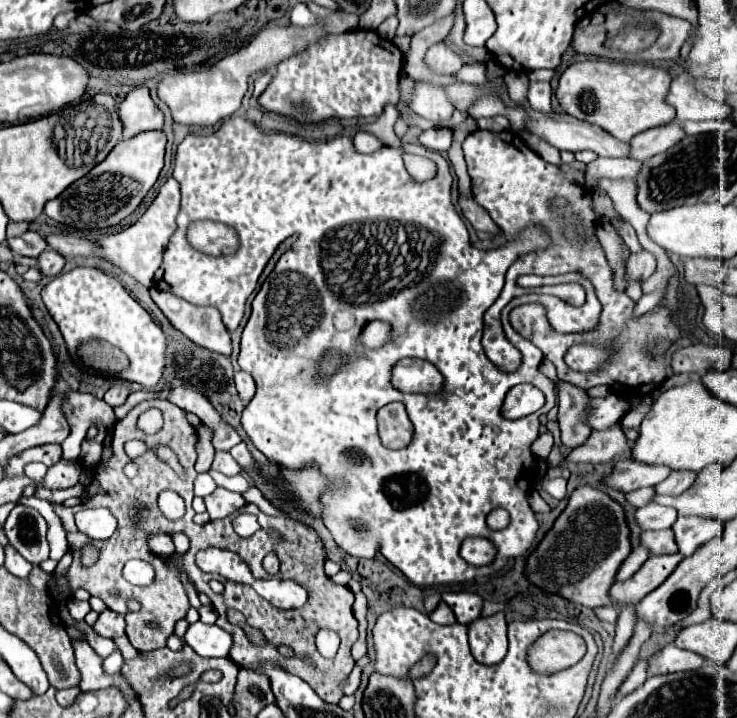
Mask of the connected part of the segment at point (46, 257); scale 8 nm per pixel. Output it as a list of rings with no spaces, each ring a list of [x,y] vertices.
[[[47,248],[37,260],[39,260],[39,270],[45,276],[57,276],[57,274],[61,274],[61,270],[65,266],[65,258],[51,248]]]

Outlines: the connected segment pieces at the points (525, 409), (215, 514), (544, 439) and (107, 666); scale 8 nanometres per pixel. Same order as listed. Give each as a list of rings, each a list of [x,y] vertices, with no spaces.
[[[517,384],[505,396],[501,413],[505,418],[523,418],[537,412],[545,404],[545,396],[531,384]]]
[[[215,488],[215,492],[205,498],[205,504],[207,504],[207,512],[209,512],[211,520],[219,520],[219,518],[231,516],[239,508],[243,508],[245,500],[237,492],[231,492],[225,488]]]
[[[547,431],[539,435],[539,438],[531,444],[531,452],[533,452],[533,456],[537,456],[537,458],[541,458],[541,460],[547,460],[547,456],[549,456],[549,452],[551,452],[553,445],[553,436]]]
[[[120,651],[113,652],[103,661],[103,668],[105,672],[109,675],[114,675],[121,669],[123,660],[124,659]]]

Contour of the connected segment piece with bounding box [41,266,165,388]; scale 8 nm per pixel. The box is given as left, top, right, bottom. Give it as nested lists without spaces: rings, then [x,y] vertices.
[[[73,268],[53,278],[43,288],[43,302],[63,332],[69,350],[75,354],[83,342],[109,342],[117,346],[127,358],[129,366],[123,370],[123,378],[137,382],[145,388],[155,388],[165,368],[165,338],[161,328],[149,316],[149,312],[133,300],[121,282],[99,268]]]

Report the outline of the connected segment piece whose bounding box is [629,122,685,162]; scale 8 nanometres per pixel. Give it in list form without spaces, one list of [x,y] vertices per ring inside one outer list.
[[[671,122],[667,126],[659,126],[659,128],[651,128],[651,130],[641,132],[641,134],[631,138],[631,142],[629,142],[629,146],[631,146],[629,156],[633,160],[645,162],[645,160],[649,160],[655,154],[667,152],[683,136],[685,136],[685,132],[679,128],[677,122]]]

